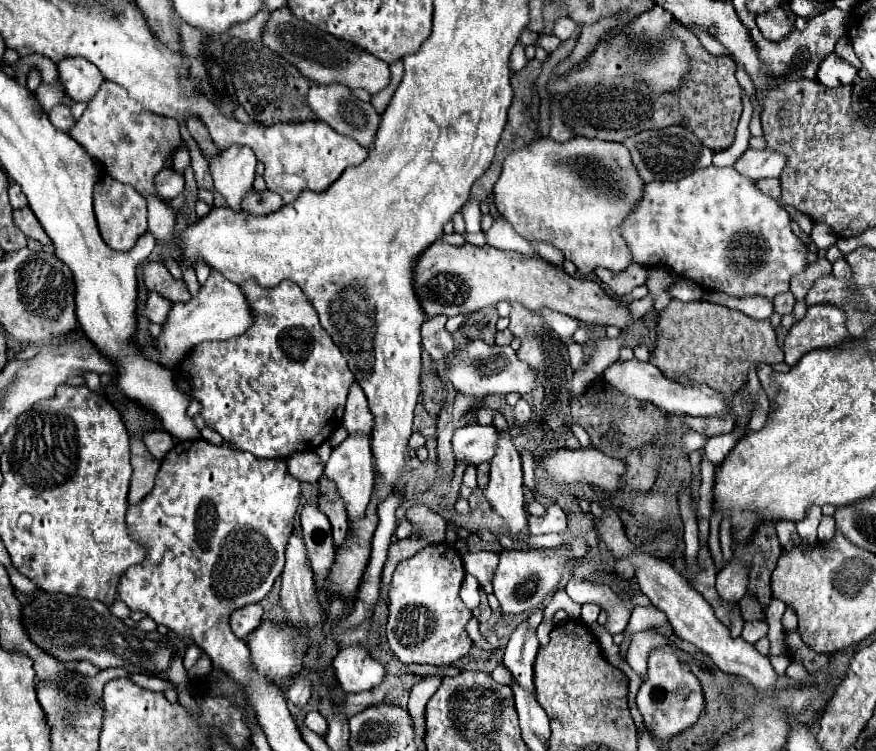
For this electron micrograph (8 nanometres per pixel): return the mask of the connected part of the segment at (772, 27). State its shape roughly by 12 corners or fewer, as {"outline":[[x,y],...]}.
{"outline":[[782,9],[756,17],[764,39],[782,41],[794,31],[796,17]]}

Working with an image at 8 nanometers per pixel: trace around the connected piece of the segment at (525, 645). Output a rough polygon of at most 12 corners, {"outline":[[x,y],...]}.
{"outline":[[522,621],[510,635],[504,665],[534,691],[536,631]]}

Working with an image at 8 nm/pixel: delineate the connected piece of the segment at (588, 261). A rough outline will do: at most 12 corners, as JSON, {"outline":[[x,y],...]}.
{"outline":[[536,139],[494,205],[580,273],[632,263],[644,181],[622,143]]}

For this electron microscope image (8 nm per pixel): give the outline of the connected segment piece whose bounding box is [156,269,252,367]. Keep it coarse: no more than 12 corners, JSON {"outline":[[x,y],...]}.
{"outline":[[216,269],[174,303],[156,339],[172,367],[194,345],[252,323],[240,287]]}

